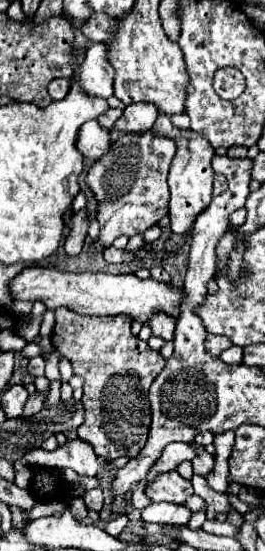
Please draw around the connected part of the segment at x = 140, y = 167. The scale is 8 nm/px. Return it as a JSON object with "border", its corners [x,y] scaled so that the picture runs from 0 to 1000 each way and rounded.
{"border":[[[592,240],[419,243],[411,279],[374,287],[328,309],[328,338],[366,359],[358,396],[381,414],[381,443],[419,446],[457,425],[509,428],[600,407],[638,385],[638,338],[630,316],[660,283],[660,258]]]}

